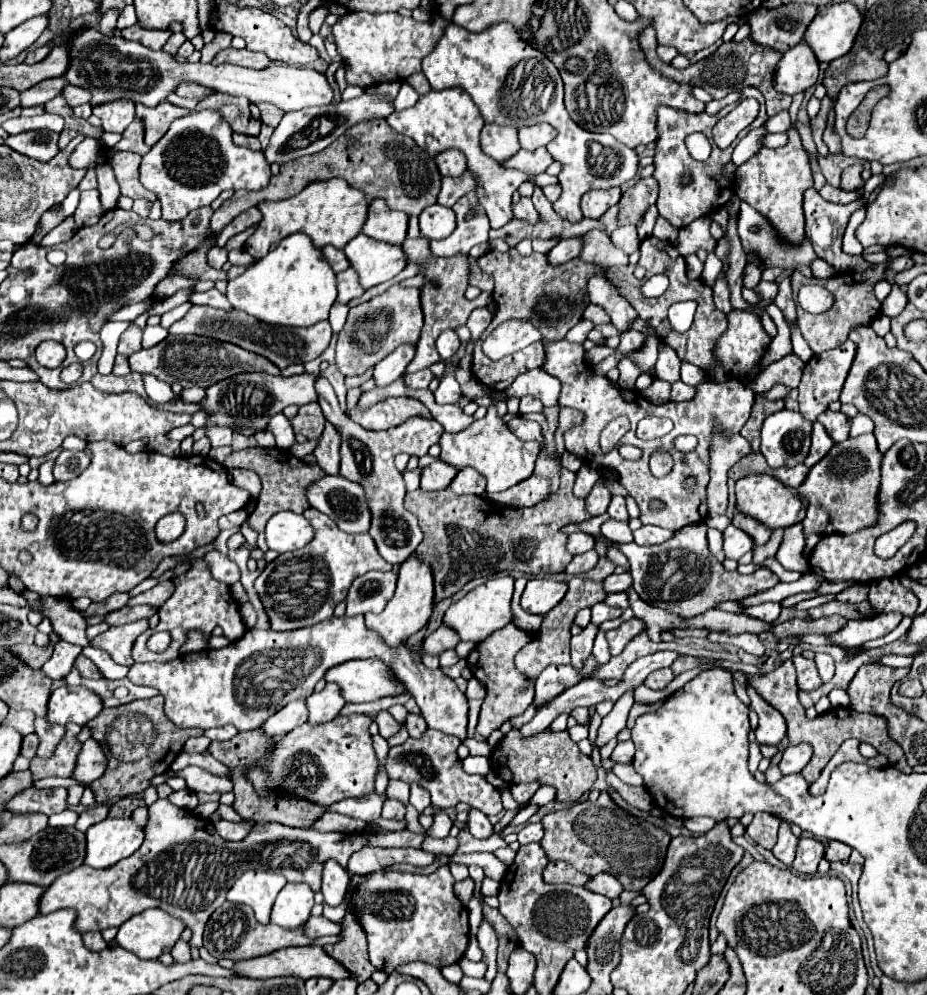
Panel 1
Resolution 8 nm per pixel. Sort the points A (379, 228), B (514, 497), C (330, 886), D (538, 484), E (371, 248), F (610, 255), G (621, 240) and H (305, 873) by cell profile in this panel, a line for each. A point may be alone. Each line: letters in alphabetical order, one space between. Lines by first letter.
A
B D
C
E
F
G
H

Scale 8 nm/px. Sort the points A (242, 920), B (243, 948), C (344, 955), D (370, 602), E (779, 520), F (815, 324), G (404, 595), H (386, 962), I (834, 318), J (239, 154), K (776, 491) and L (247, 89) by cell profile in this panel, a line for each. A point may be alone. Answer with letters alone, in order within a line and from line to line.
A B
C
D
E K
F I
G
H
J
L

